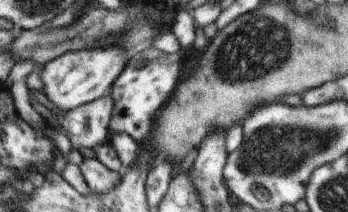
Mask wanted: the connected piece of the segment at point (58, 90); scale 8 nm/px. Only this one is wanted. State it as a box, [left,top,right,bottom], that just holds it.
[39,46,127,119]

